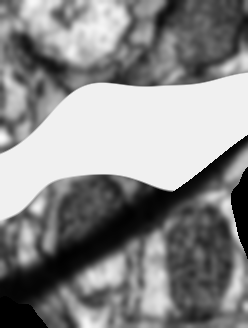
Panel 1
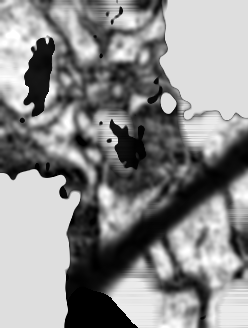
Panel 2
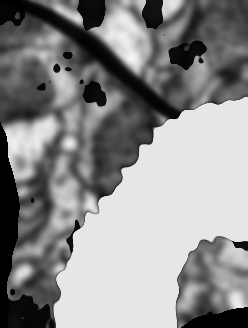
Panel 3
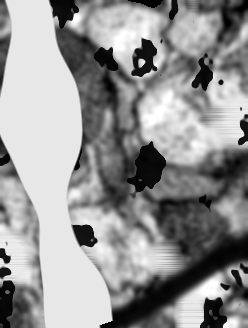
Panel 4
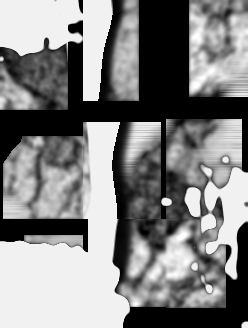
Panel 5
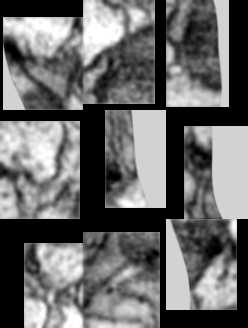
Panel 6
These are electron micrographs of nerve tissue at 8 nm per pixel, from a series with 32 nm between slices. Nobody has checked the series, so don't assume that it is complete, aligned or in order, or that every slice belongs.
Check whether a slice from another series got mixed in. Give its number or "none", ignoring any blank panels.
2

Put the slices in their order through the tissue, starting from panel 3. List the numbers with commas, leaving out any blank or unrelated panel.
3, 5, 1, 4, 6

